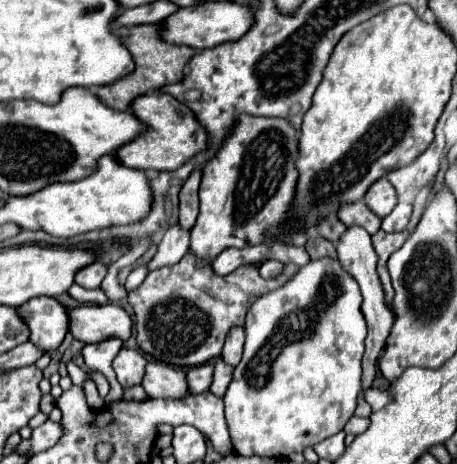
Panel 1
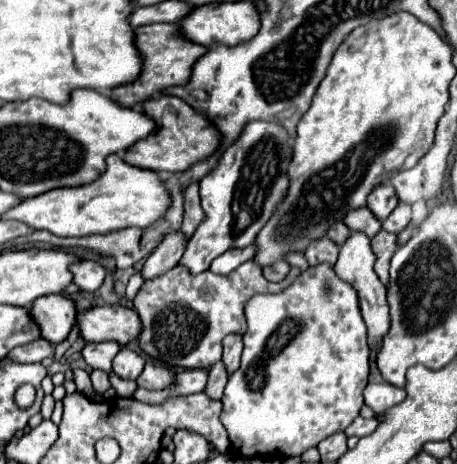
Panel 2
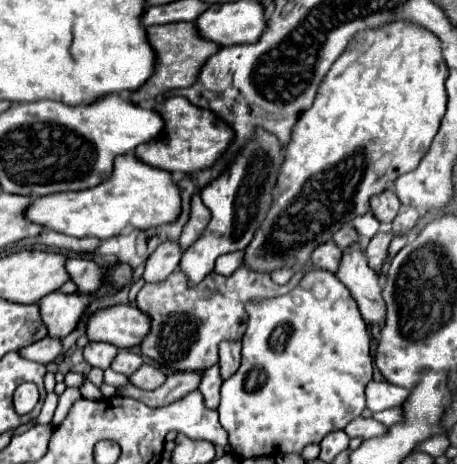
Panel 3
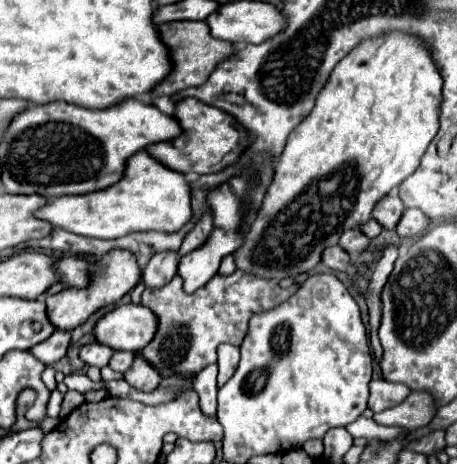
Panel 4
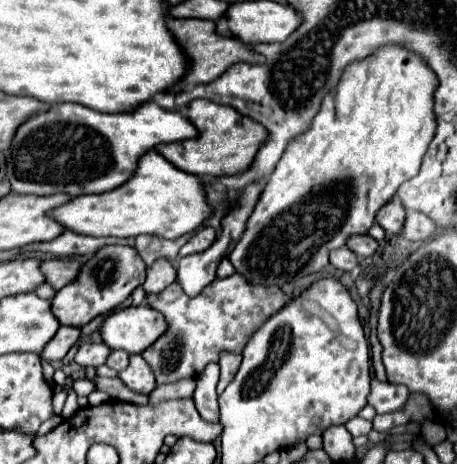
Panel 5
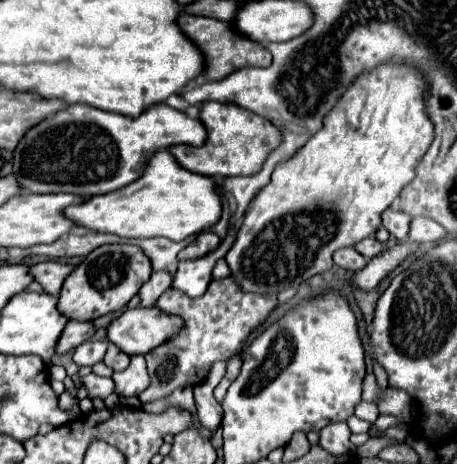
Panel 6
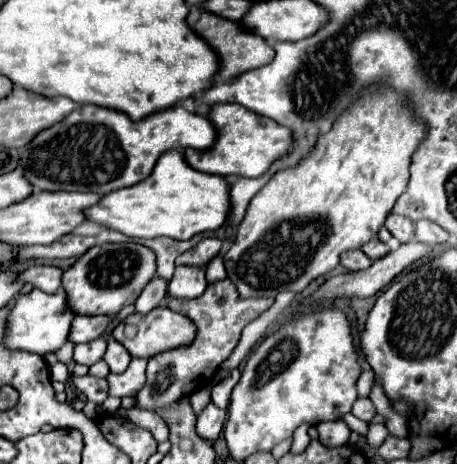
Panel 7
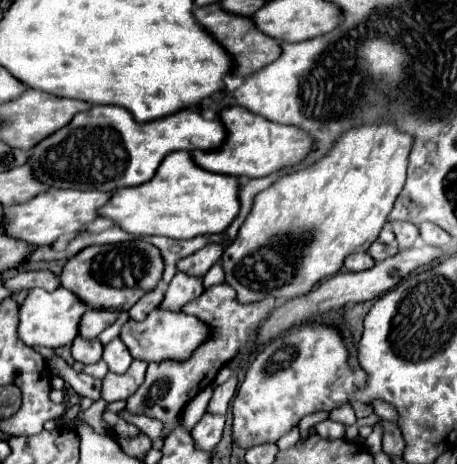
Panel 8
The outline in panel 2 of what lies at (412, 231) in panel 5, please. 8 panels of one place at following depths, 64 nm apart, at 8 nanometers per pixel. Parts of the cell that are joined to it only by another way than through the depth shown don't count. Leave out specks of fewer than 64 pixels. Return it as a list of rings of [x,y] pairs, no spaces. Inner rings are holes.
[[[399,202],[398,206],[394,208],[394,212],[382,222],[382,228],[388,230],[388,232],[394,232],[394,234],[400,234],[408,222],[412,218],[412,209],[410,204],[404,204],[404,202]]]

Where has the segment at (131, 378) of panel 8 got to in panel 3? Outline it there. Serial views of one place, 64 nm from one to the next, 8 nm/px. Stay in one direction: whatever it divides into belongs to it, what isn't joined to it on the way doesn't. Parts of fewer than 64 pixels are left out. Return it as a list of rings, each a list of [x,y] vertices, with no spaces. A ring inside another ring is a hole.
[[[142,364],[142,368],[130,376],[130,382],[142,390],[154,390],[160,384],[164,384],[164,380],[166,374],[152,364]]]

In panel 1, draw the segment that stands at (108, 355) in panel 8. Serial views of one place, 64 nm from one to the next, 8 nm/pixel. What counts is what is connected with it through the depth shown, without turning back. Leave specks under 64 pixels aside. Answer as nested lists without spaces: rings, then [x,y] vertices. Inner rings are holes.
[[[122,348],[112,366],[114,366],[116,378],[122,384],[122,388],[130,388],[130,386],[140,386],[142,384],[146,358],[144,358],[144,354],[140,350]]]

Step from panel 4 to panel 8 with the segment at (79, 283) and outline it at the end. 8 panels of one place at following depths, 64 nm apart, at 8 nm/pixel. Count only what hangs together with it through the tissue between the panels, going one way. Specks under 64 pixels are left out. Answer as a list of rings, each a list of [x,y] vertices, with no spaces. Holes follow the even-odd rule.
[[[28,270],[28,272],[18,272],[14,278],[4,282],[6,288],[10,288],[12,292],[20,292],[20,290],[32,290],[32,288],[44,288],[48,292],[54,292],[60,286],[60,280],[54,272],[50,270]]]

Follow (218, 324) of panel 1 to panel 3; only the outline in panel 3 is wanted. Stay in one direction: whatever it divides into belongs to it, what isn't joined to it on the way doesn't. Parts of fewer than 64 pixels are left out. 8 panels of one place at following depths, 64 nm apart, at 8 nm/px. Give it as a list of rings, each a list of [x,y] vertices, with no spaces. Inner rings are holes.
[[[242,264],[228,278],[212,272],[196,286],[188,286],[188,278],[180,270],[174,270],[168,280],[144,284],[136,296],[136,306],[148,314],[152,330],[140,344],[142,354],[162,364],[168,372],[204,372],[218,364],[218,344],[222,340],[240,340],[244,336],[248,320],[244,304],[252,298],[272,298],[290,292],[300,282],[302,274],[304,272],[298,270],[288,284],[278,286],[266,272],[256,272]]]

